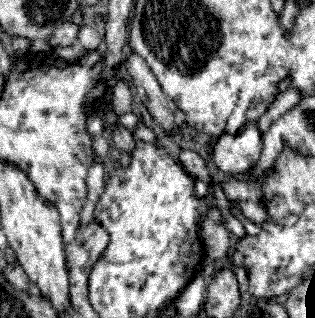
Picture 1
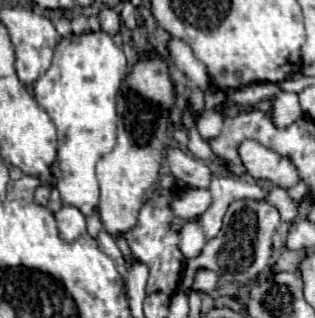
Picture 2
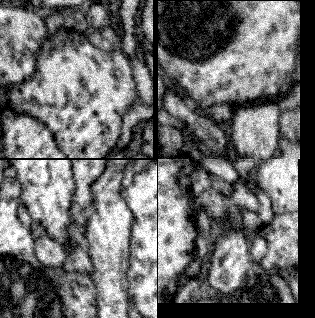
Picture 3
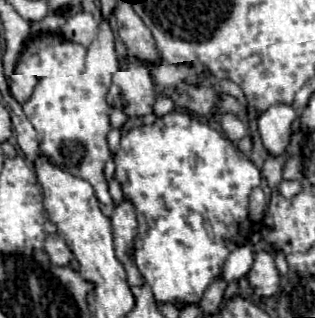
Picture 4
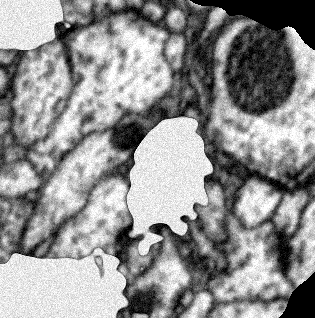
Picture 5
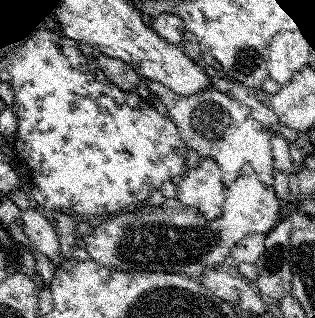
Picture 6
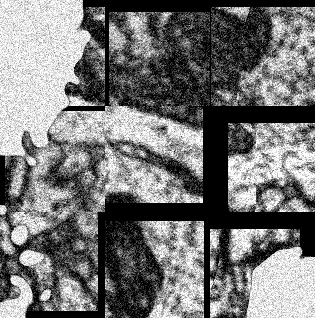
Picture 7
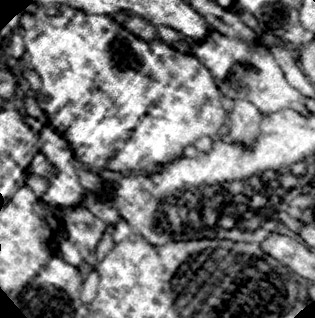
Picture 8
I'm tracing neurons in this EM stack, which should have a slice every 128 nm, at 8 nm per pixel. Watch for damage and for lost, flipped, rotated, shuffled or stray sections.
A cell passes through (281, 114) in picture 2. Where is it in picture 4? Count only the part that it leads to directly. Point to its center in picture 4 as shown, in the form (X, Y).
(275, 126)

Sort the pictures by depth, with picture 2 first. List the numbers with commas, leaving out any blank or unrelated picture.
2, 5, 3, 1, 4, 6, 8, 7

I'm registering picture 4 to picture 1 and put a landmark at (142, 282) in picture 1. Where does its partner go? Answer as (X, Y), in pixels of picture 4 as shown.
(185, 252)

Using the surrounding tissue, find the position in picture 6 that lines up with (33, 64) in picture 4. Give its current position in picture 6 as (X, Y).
(267, 191)

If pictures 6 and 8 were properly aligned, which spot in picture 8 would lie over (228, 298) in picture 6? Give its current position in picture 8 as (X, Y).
(276, 253)

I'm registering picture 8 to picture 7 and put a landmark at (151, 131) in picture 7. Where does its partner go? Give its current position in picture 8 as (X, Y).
(197, 170)

